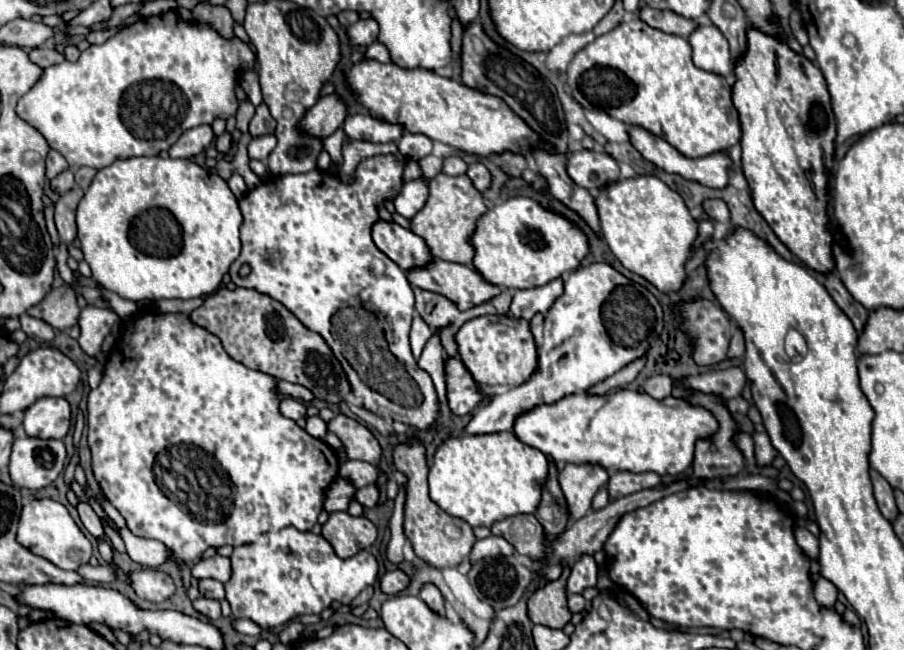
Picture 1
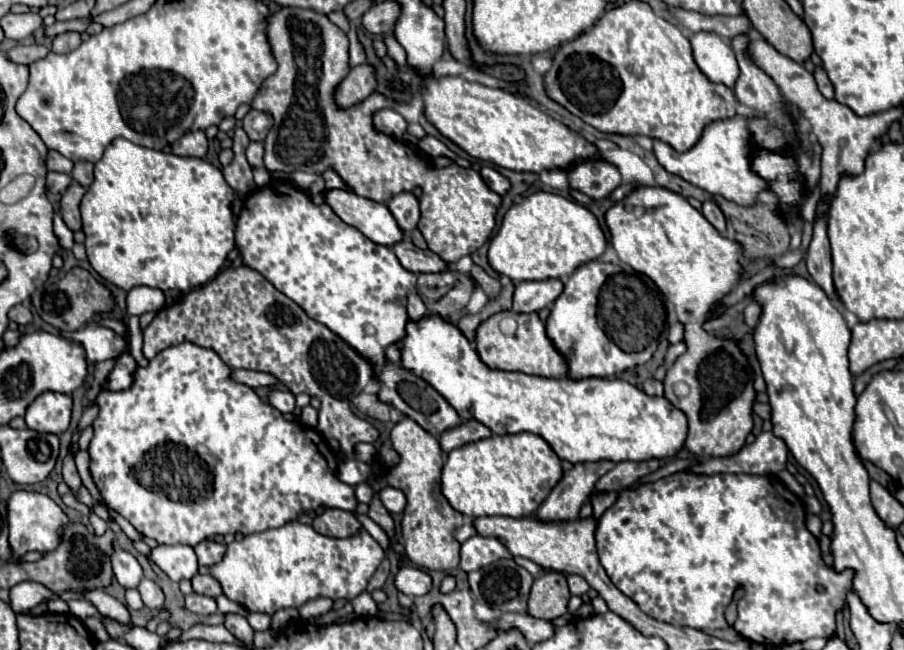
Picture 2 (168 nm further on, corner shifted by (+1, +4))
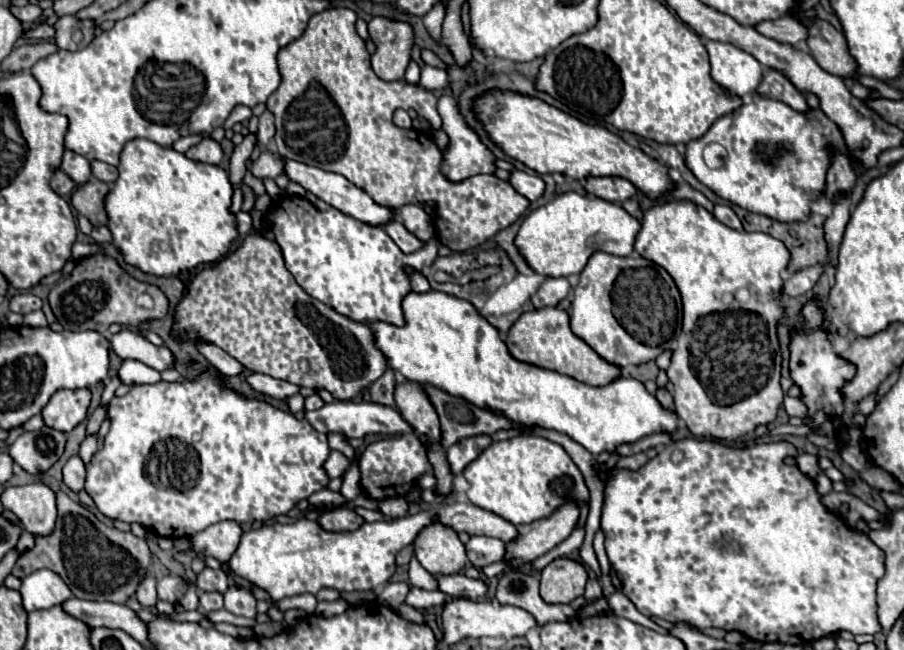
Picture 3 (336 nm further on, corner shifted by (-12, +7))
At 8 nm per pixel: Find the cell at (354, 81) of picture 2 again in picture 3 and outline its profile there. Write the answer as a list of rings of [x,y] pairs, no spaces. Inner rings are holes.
[[[372,18],[368,22],[370,38],[376,44],[376,52],[372,54],[372,70],[382,80],[402,80],[406,66],[410,62],[410,48],[412,48],[412,28],[404,22],[394,22],[386,18]]]

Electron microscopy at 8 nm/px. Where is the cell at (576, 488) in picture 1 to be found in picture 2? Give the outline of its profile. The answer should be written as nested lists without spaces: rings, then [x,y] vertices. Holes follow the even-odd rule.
[[[597,461],[597,463],[577,463],[563,479],[555,485],[549,497],[535,511],[535,519],[543,523],[553,521],[573,521],[579,515],[581,505],[593,493],[593,487],[601,475],[605,475],[615,463]]]

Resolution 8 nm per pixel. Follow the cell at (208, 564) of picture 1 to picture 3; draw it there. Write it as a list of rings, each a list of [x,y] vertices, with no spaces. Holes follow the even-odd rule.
[[[232,520],[212,524],[210,528],[194,534],[190,538],[190,550],[196,554],[206,554],[218,562],[228,562],[240,544],[242,528]]]

